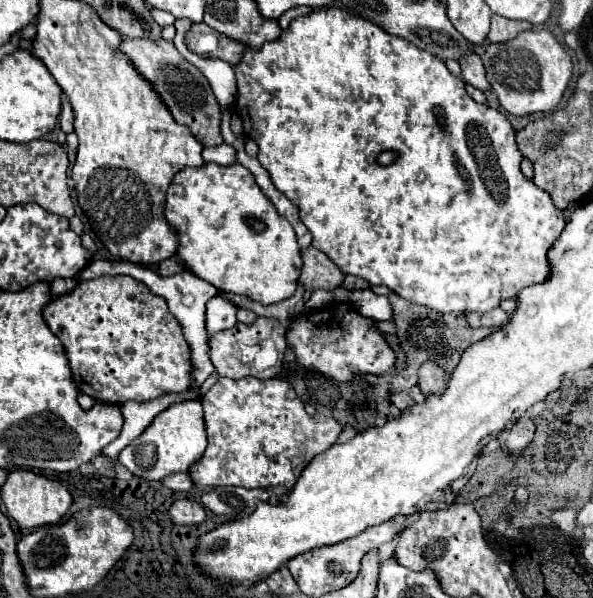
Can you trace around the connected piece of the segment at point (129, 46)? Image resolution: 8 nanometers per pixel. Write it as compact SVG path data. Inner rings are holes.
M125 38L121 44L121 52L131 56L131 62L137 68L137 72L141 72L155 86L155 90L159 92L163 102L169 106L177 124L189 126L189 130L195 134L195 138L203 146L223 144L221 128L219 128L223 108L219 106L217 98L213 96L207 78L177 52L173 42L163 40L163 38L161 40Z

